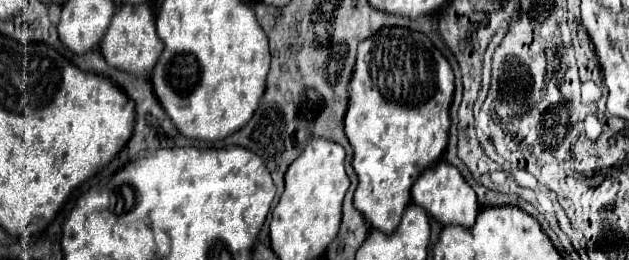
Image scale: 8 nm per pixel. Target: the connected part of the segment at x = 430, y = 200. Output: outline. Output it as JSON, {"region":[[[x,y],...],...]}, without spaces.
{"region":[[[439,161],[433,167],[425,169],[425,173],[421,173],[421,177],[415,181],[411,189],[411,199],[415,205],[421,205],[441,225],[461,225],[465,229],[471,229],[479,213],[479,201],[471,185],[461,177],[459,169],[449,165],[447,161]]]}

